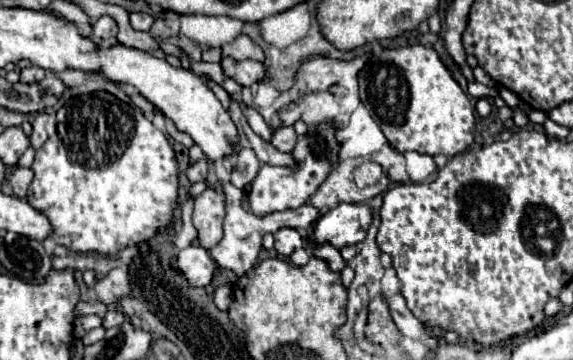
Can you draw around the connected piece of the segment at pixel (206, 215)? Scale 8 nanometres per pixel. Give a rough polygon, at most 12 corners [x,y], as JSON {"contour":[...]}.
{"contour":[[223,184],[195,198],[193,224],[209,250],[221,240]]}

